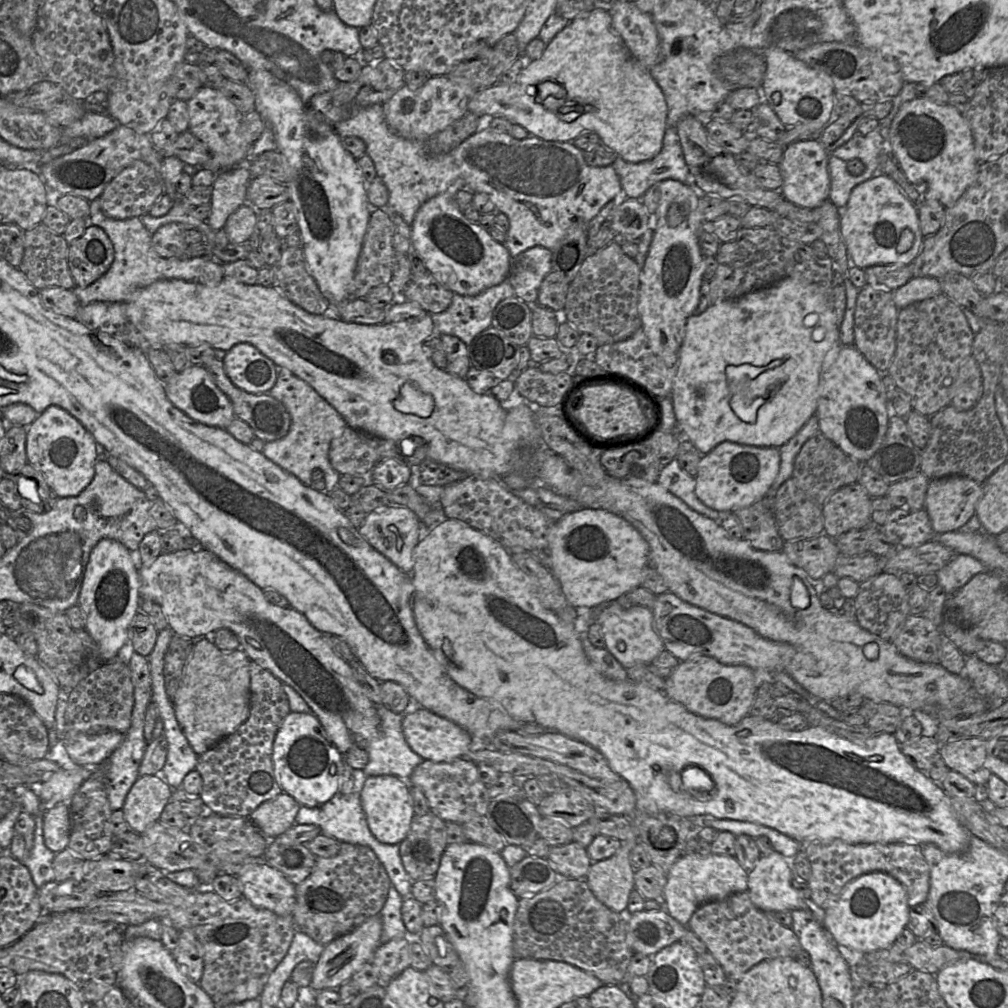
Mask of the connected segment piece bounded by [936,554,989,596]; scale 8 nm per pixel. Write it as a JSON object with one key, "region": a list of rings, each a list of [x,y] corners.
{"region":[[[964,554],[955,557],[937,574],[937,582],[947,595],[952,595],[967,584],[976,574],[989,571],[978,559]]]}

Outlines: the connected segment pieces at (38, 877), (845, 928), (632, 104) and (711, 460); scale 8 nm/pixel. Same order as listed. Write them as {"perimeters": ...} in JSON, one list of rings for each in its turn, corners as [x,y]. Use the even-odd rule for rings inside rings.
{"perimeters":[[[[43,811],[35,816],[35,819],[34,846],[24,865],[29,869],[32,880],[39,889],[45,883],[55,880],[53,861],[57,853],[45,844]]],[[[871,872],[848,883],[839,896],[825,910],[824,927],[834,938],[835,944],[844,945],[854,953],[864,954],[892,946],[909,920],[908,895],[905,887],[884,872]]],[[[610,5],[594,8],[587,14],[581,14],[568,23],[552,41],[546,46],[542,56],[529,62],[511,84],[495,84],[491,87],[479,90],[468,103],[468,113],[473,113],[482,119],[482,125],[490,117],[503,117],[512,124],[525,128],[529,136],[551,142],[572,142],[583,133],[596,133],[602,144],[613,151],[626,162],[640,163],[655,158],[661,151],[663,138],[667,129],[667,104],[665,97],[652,77],[650,70],[638,61],[630,52],[621,36],[615,31],[611,16],[608,12]]],[[[724,441],[701,457],[695,477],[695,494],[704,505],[713,510],[733,512],[765,498],[778,474],[779,466],[778,448]]]]}

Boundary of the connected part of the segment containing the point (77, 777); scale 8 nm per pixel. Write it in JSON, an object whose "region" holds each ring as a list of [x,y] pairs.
{"region":[[[77,764],[77,768],[59,769],[35,782],[32,789],[43,805],[52,807],[60,802],[70,802],[82,783],[91,775],[91,769],[85,769]]]}

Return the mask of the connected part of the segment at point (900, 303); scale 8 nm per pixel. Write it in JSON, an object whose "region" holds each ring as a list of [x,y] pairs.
{"region":[[[912,277],[907,283],[893,290],[892,296],[897,308],[901,309],[940,293],[939,279],[934,277]]]}

